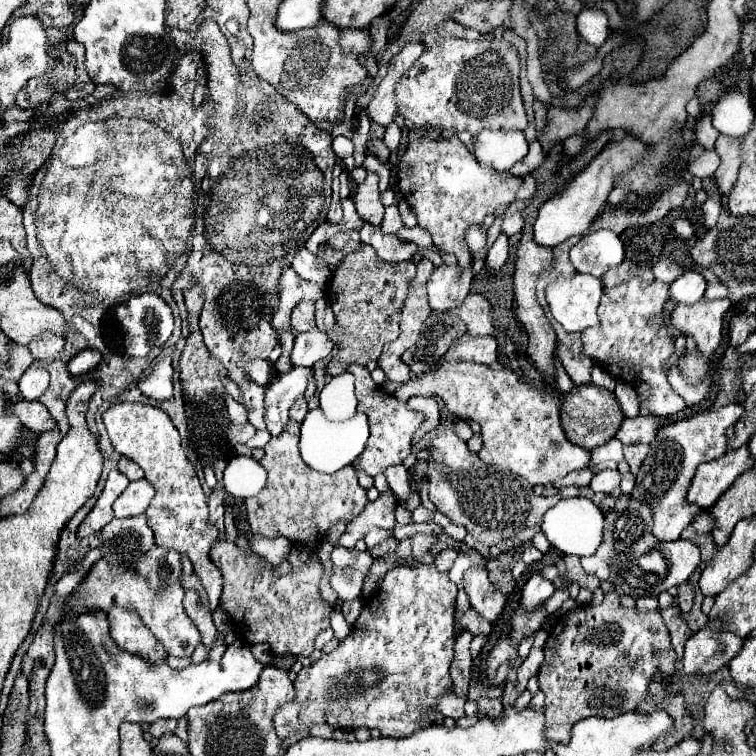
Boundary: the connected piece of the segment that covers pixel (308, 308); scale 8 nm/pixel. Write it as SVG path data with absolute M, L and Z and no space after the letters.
M303 300L295 306L293 314L291 314L291 328L295 332L305 332L307 328L315 326L315 306L309 300Z

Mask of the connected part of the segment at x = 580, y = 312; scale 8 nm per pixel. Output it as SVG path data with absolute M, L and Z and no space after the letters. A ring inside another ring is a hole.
M591 274L557 278L545 288L549 310L565 332L583 332L599 324L597 304L601 292L601 280Z

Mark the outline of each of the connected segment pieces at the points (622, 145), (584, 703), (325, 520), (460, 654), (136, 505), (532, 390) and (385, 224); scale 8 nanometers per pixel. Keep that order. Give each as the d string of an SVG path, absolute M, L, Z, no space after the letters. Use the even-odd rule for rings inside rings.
M627 136L621 142L611 142L581 174L577 174L563 190L561 194L549 198L541 208L539 216L533 224L533 238L539 246L555 248L561 242L565 242L571 236L583 236L591 222L599 216L599 208L607 202L609 192L613 190L613 178L633 164L637 164L643 156L647 146L631 136Z
M607 592L603 602L589 602L561 616L555 630L545 642L545 660L539 666L539 688L545 694L545 738L559 744L569 744L571 728L587 716L619 716L635 710L647 696L647 686L659 670L665 676L675 672L675 652L671 648L667 626L659 610L641 612L621 606L617 592Z
M281 432L281 436L269 440L269 444L265 446L265 456L259 460L259 464L269 474L267 484L257 496L247 498L245 506L253 534L263 538L285 536L298 546L315 550L321 545L325 532L333 522L349 522L363 512L363 508L367 506L367 492L359 486L353 466L341 468L335 474L323 474L309 468L299 456L297 442L299 438L291 436L289 432ZM317 538L317 546L303 542L311 542Z
M465 630L459 634L459 638L455 640L455 658L451 662L449 674L453 680L453 692L457 696L467 696L467 688L469 688L469 672L471 672L471 654L469 654L469 644L471 644L473 636Z
M145 478L143 480L135 480L115 500L115 504L113 504L115 518L127 518L127 516L143 514L147 510L147 506L151 504L151 500L153 500L151 484Z
M443 360L435 372L437 390L445 408L461 420L479 422L483 448L479 458L525 478L529 484L549 484L589 464L591 452L571 444L559 422L559 398L553 390L539 388L509 368L493 370L467 360Z
M387 206L387 208L385 208L385 214L383 214L381 230L383 230L385 234L395 234L401 226L403 226L403 222L401 222L401 218L399 218L397 206Z

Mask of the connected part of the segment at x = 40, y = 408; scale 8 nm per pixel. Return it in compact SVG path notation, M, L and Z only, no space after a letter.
M19 400L17 404L11 406L11 412L33 432L41 434L47 430L55 428L55 420L51 418L51 414L47 412L47 408L41 402L27 402L27 400Z

